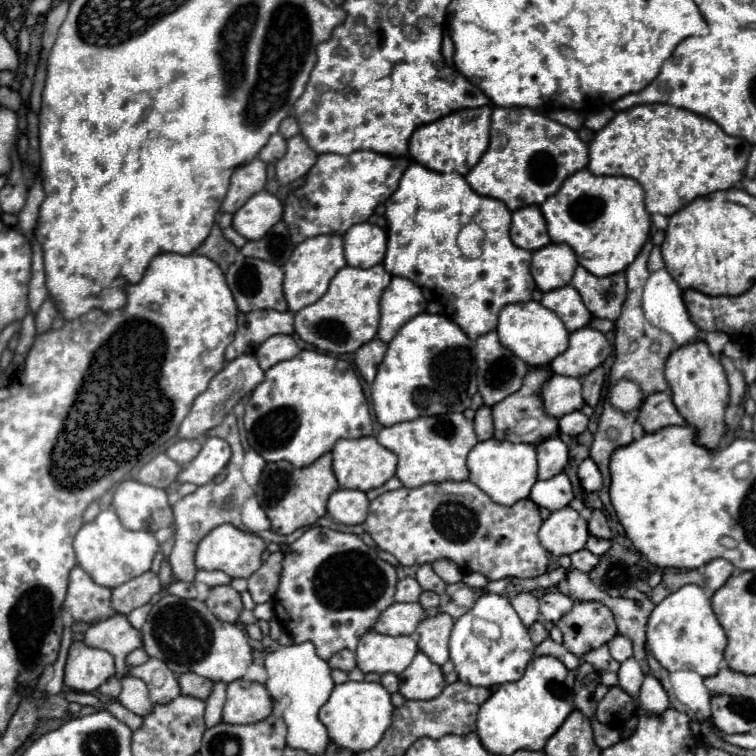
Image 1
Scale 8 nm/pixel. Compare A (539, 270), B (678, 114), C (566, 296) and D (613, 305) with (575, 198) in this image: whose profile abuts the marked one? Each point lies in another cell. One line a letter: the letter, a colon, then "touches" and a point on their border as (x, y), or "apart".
A: touches (569, 247)
B: touches (626, 176)
C: apart
D: touches (598, 275)

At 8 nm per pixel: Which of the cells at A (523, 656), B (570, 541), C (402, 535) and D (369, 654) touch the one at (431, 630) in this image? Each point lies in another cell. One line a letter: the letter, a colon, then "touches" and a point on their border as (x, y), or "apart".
A: touches (448, 641)
B: apart
C: apart
D: touches (415, 642)

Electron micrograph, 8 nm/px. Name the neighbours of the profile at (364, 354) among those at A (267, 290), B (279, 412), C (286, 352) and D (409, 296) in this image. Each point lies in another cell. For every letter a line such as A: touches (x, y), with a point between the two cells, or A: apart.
A: apart
B: touches (356, 371)
C: apart
D: touches (381, 340)

